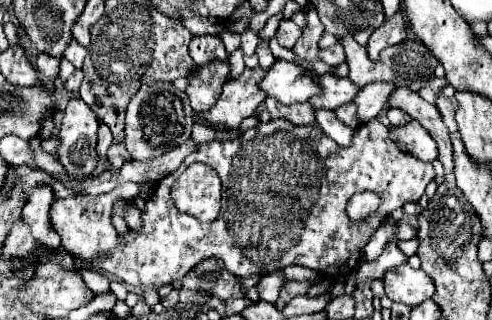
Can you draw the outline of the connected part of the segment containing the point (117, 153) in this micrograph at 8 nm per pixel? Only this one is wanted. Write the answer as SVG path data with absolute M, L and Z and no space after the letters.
M120 142L120 144L112 144L112 146L108 148L106 156L108 156L108 160L110 160L110 164L112 164L114 170L122 168L122 166L130 160L130 154L128 154L128 150L126 150L126 146L124 146L122 142Z

